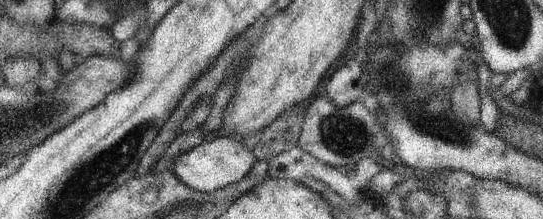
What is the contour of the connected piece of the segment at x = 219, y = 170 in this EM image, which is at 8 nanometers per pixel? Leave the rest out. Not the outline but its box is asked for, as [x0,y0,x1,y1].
[171,138,257,194]

